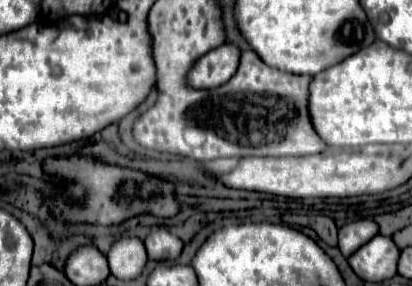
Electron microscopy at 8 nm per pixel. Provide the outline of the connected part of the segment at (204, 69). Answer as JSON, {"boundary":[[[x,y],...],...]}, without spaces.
{"boundary":[[[224,43],[218,49],[208,51],[202,59],[196,61],[194,69],[188,73],[190,85],[202,89],[224,85],[238,69],[238,57],[240,49],[232,43]]]}

